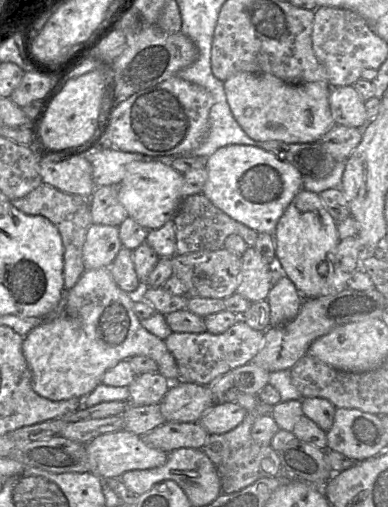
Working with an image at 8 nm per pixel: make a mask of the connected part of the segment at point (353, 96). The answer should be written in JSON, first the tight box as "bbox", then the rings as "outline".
{"bbox":[329,86,368,129],"outline":[[[353,86],[331,88],[329,105],[337,125],[363,129],[368,122],[365,101]]]}

